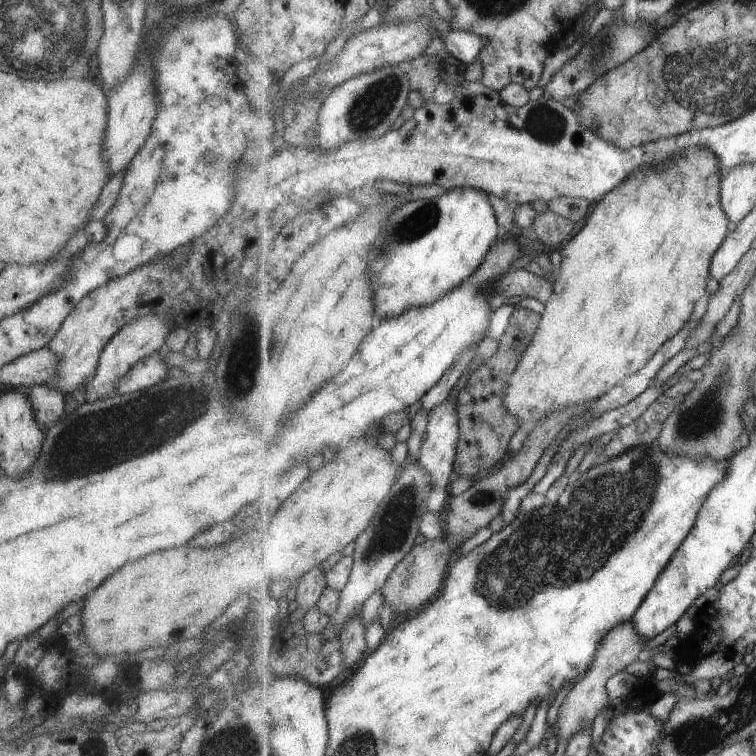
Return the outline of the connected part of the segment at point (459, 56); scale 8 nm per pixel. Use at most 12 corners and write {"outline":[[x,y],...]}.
{"outline":[[451,29],[439,33],[448,54],[463,66],[487,44],[484,37]]}

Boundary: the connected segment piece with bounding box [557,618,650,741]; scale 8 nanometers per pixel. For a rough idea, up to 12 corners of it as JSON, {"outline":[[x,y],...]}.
{"outline":[[633,618],[613,628],[585,678],[558,709],[569,741],[609,704],[605,684],[637,660],[649,638]]}

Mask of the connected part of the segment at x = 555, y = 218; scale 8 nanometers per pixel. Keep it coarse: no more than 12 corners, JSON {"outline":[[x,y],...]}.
{"outline":[[548,210],[533,228],[543,244],[556,249],[578,227]]}

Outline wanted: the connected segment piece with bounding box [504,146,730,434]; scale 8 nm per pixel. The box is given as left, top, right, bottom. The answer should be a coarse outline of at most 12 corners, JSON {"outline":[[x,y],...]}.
{"outline":[[705,146],[563,246],[507,412],[530,434],[635,376],[730,235]]}

